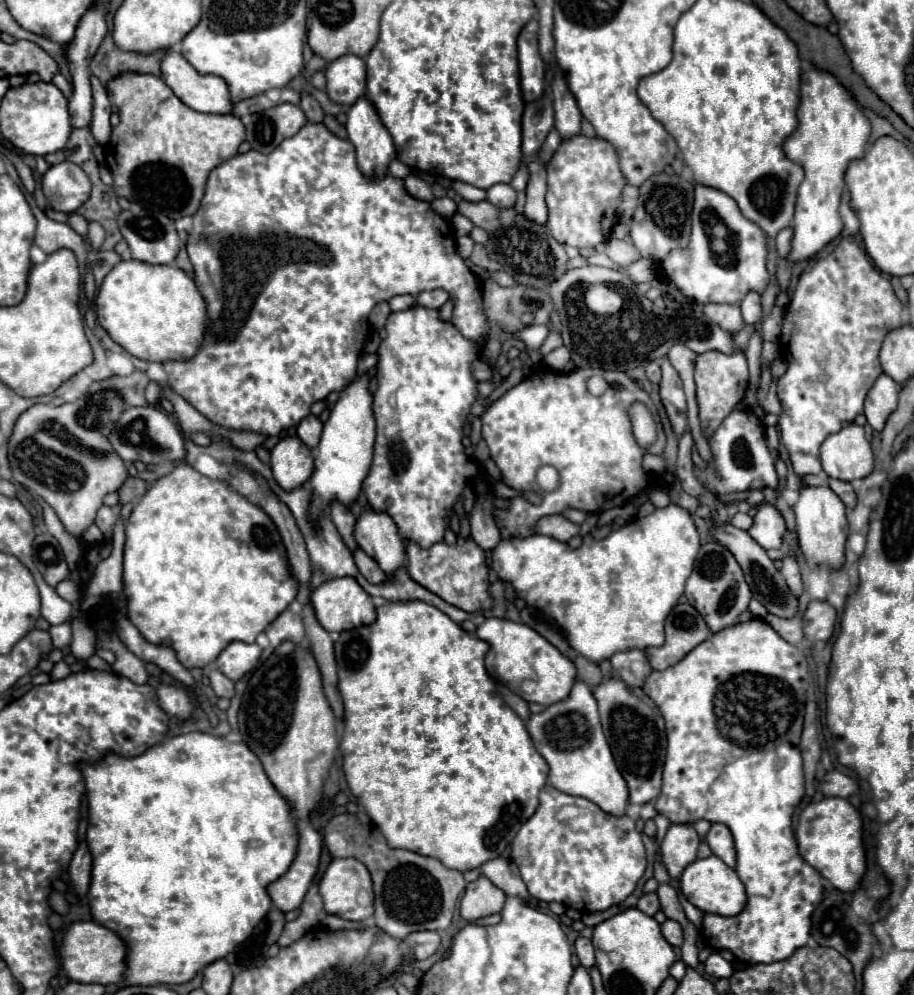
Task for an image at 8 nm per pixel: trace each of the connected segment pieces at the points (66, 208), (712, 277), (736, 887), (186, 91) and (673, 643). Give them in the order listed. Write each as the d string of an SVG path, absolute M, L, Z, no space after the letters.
M64 161L46 171L42 189L48 207L62 213L74 213L90 195L90 179L72 161Z
M694 185L692 235L686 257L676 259L676 251L672 251L662 261L662 275L700 305L740 303L748 291L762 293L768 285L764 231L740 213L732 197L718 189Z
M712 855L708 859L696 859L694 863L690 863L682 877L680 877L680 887L684 897L698 907L704 913L714 913L714 915L722 915L722 917L734 917L738 915L744 905L746 905L746 891L744 891L744 883L740 881L740 877L736 875L734 869L730 869L720 857Z
M168 49L160 63L164 83L174 95L200 113L230 113L232 103L224 79L216 75L198 75L198 71L174 49Z
M676 605L666 617L666 643L662 647L648 647L644 653L652 669L666 669L678 663L698 643L710 637L710 629L700 613L690 605Z

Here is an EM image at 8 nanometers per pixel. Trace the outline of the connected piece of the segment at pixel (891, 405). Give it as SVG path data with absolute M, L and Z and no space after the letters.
M882 373L868 391L864 403L864 415L874 431L882 431L888 415L896 409L896 403L898 403L898 385L894 383L892 377Z

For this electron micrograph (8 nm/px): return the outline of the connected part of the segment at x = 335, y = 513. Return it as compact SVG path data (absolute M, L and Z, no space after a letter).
M332 501L332 505L330 505L330 519L334 521L334 525L336 525L336 529L340 531L342 539L346 541L346 545L354 551L354 549L358 547L358 545L354 543L354 539L352 539L352 531L354 531L356 517L350 513L350 509L348 509L346 505Z

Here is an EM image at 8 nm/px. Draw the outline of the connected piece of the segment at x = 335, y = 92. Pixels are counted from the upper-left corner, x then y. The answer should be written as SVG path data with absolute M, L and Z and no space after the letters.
M344 55L326 67L326 93L334 103L352 105L360 95L364 95L366 67L364 59L356 55Z

